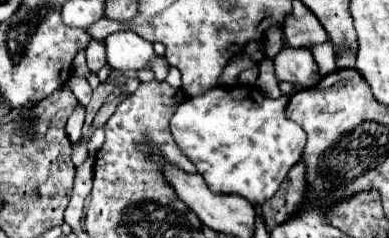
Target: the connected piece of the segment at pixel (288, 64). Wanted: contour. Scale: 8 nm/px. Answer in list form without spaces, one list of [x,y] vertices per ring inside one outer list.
[[[283,47],[277,53],[277,57],[273,59],[273,63],[275,63],[277,81],[287,81],[293,85],[311,87],[321,79],[319,67],[317,67],[309,49]]]

